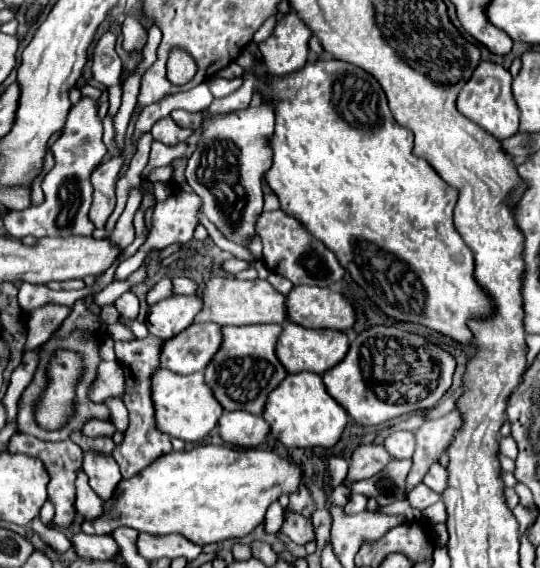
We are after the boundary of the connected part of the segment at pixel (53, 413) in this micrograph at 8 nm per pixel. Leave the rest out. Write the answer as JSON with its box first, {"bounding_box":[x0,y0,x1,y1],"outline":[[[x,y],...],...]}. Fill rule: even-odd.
{"bounding_box":[36,352,82,428],"outline":[[[56,352],[48,364],[50,384],[36,408],[36,422],[42,428],[60,428],[72,414],[74,384],[80,376],[82,360],[76,352]]]}

